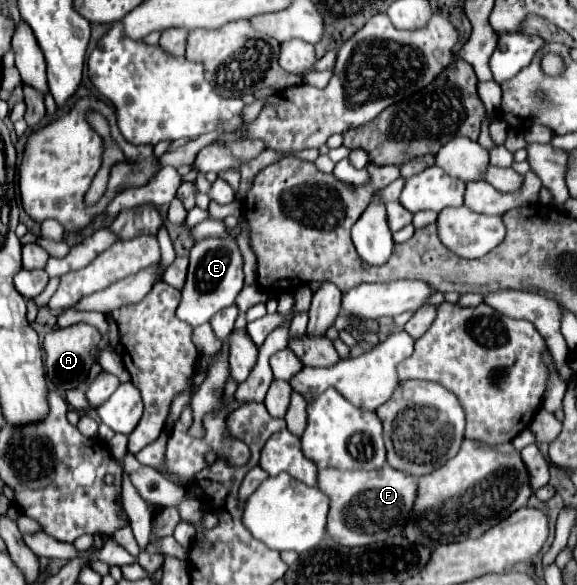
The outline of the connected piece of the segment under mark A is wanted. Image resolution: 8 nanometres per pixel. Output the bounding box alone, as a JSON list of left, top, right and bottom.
[44,323,100,391]

